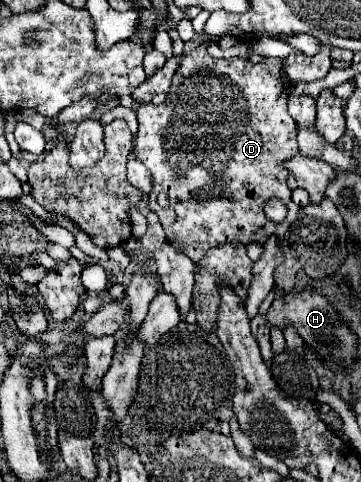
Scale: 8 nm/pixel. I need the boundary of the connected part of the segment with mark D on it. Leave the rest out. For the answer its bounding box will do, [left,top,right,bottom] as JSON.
[134,44,300,264]

